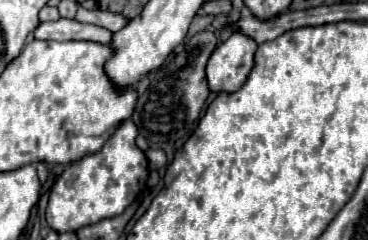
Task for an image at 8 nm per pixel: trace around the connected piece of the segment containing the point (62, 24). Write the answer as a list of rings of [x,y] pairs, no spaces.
[[[61,17],[51,23],[39,23],[39,27],[35,29],[35,37],[37,39],[53,39],[53,41],[79,39],[79,41],[97,41],[97,43],[109,45],[113,39],[113,33],[107,31],[105,27],[85,25],[85,23],[79,23],[77,19]]]

